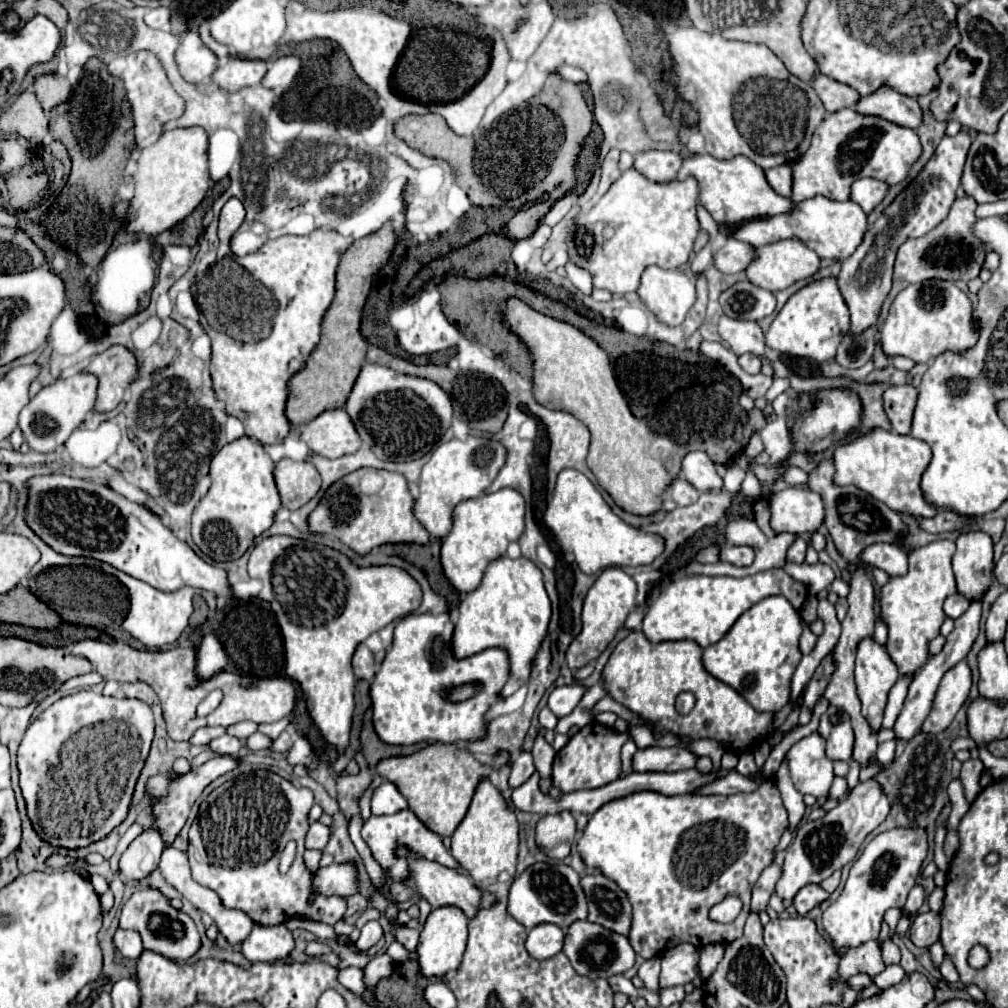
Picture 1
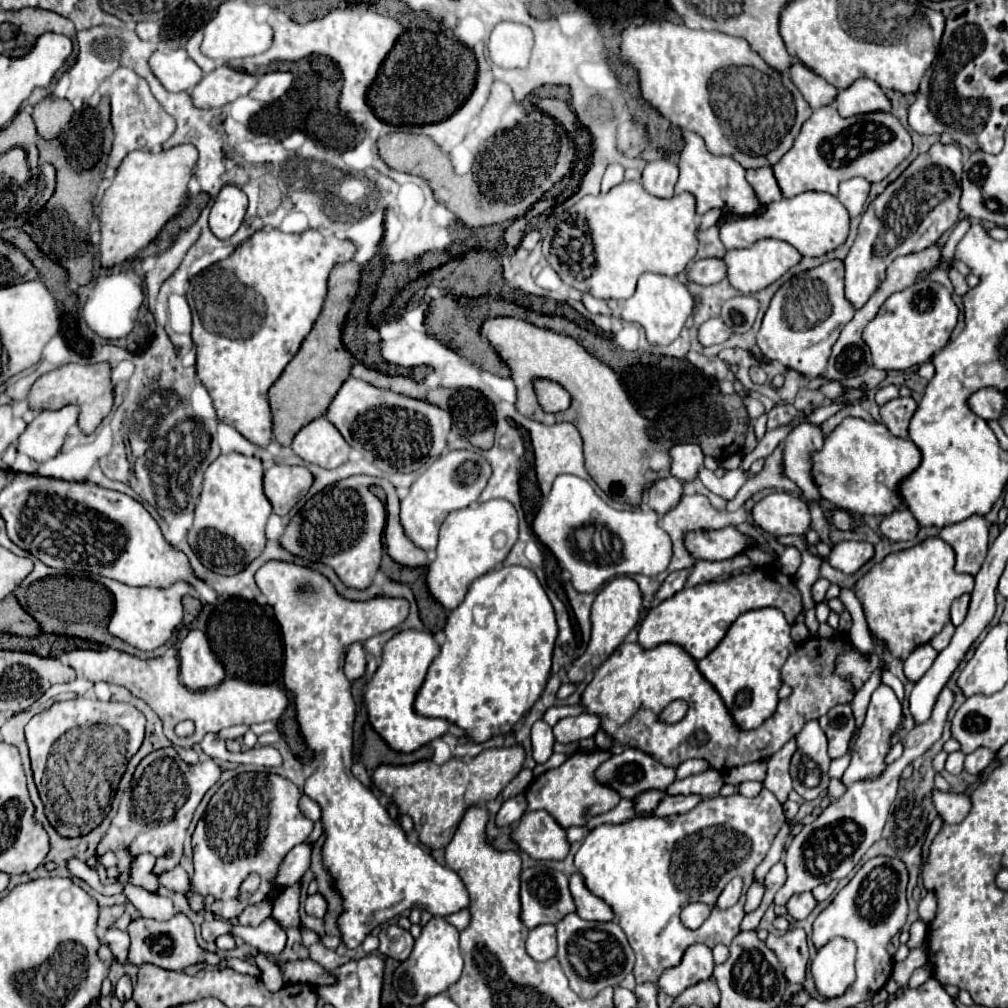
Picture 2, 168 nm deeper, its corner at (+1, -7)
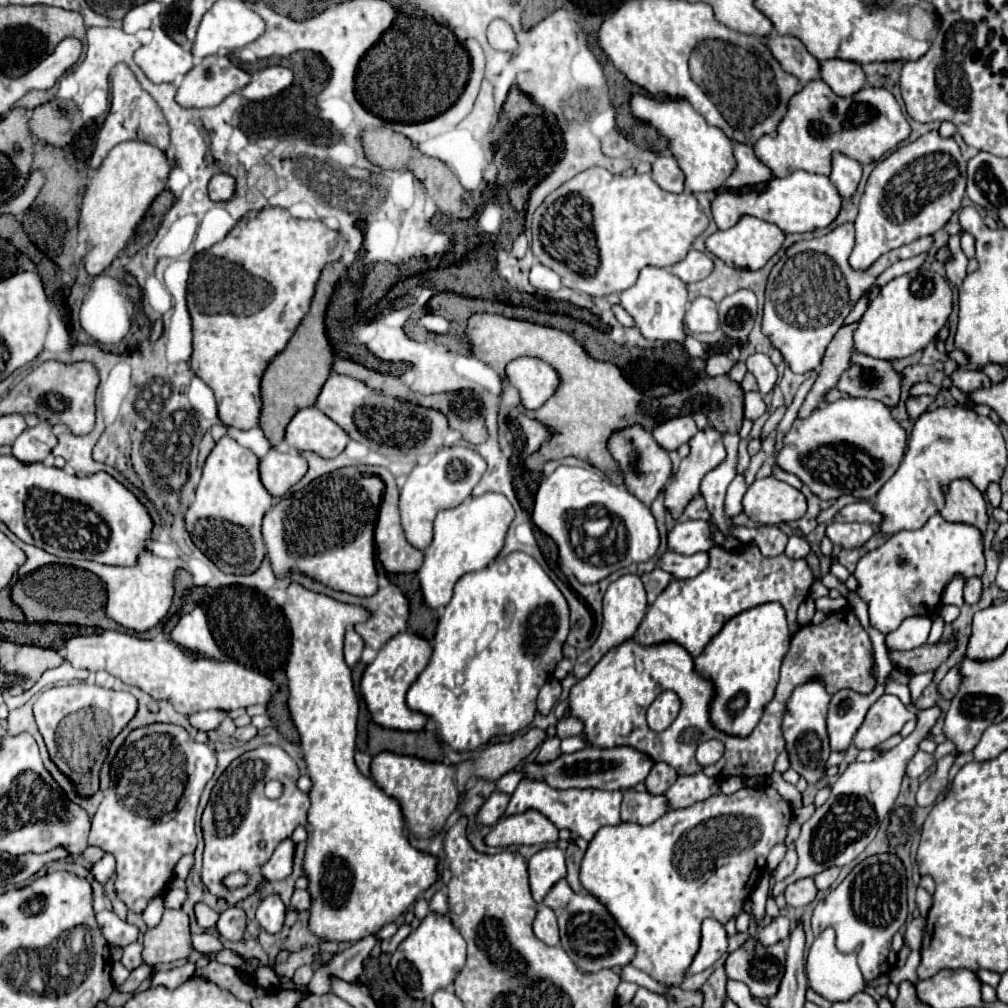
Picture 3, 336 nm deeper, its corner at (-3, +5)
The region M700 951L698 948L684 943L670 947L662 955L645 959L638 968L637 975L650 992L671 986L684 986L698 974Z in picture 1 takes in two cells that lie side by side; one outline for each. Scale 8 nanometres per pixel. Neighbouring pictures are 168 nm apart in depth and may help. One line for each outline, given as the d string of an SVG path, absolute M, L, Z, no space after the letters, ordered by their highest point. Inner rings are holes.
M684 943L670 947L661 955L661 971L659 974L659 990L671 986L684 986L698 974L700 951L698 948Z
M661 955L645 959L638 968L637 975L644 983L644 988L650 992L659 993L659 974L661 971Z

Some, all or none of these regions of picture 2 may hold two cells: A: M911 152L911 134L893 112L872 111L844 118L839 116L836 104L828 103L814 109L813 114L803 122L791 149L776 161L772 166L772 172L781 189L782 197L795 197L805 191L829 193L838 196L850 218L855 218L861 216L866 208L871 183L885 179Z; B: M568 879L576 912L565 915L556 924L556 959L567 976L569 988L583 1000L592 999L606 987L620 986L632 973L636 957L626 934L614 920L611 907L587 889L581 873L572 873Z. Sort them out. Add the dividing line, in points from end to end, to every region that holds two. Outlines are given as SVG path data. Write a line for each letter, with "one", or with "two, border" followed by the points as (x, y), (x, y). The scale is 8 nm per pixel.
A: two, border (870, 183), (862, 176), (846, 178), (838, 185), (838, 195)
B: two, border (575, 912), (587, 920), (613, 920)

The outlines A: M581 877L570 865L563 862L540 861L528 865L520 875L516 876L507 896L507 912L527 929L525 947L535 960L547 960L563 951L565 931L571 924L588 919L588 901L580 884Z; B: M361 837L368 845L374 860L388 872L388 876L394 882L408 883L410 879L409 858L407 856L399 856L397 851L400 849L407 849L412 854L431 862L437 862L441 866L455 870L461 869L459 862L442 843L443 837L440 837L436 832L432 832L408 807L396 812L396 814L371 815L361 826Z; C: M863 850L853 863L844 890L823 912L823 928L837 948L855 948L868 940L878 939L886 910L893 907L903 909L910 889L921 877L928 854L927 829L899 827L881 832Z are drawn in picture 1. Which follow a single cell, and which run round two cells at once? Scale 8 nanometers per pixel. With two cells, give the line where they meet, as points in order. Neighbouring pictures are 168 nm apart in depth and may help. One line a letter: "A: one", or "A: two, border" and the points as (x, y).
A: two, border (527, 931), (539, 923), (546, 922), (557, 925), (564, 931)
B: one
C: one

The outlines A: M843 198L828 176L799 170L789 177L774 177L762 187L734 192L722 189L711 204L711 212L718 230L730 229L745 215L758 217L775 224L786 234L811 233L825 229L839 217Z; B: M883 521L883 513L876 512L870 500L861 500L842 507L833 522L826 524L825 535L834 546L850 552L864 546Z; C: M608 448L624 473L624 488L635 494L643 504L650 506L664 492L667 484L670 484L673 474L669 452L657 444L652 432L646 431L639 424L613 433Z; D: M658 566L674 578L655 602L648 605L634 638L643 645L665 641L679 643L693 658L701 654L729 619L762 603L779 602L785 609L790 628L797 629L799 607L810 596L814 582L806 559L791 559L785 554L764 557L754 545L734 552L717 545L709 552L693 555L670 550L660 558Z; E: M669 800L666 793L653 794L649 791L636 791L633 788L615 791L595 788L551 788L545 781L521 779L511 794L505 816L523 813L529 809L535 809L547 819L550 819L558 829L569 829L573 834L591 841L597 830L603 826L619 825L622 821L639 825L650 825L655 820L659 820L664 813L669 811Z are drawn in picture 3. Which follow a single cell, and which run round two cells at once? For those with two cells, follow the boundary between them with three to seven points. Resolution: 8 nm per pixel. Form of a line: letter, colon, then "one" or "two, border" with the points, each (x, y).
A: one
B: two, border (833, 522), (866, 522), (875, 529)
C: one
D: two, border (709, 552), (706, 567), (695, 576), (690, 578), (673, 578)
E: two, border (623, 792), (619, 805), (619, 815), (622, 820)

